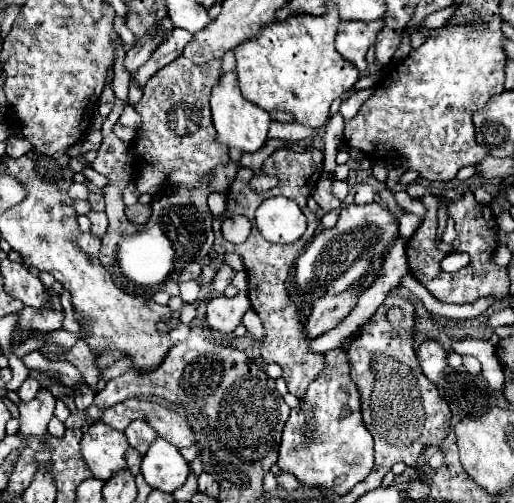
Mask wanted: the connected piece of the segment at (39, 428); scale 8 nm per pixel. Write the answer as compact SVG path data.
M39 389L35 399L31 399L29 403L19 402L17 407L21 415L19 433L43 437L47 431L47 423L53 417L55 397L47 389Z

